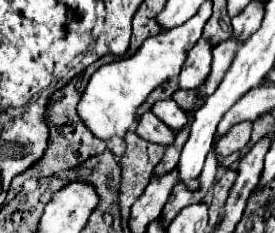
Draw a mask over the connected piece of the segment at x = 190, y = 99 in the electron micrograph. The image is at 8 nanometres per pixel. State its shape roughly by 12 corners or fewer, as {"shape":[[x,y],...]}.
{"shape":[[175,91],[183,111],[195,111],[203,97],[197,91]]}

